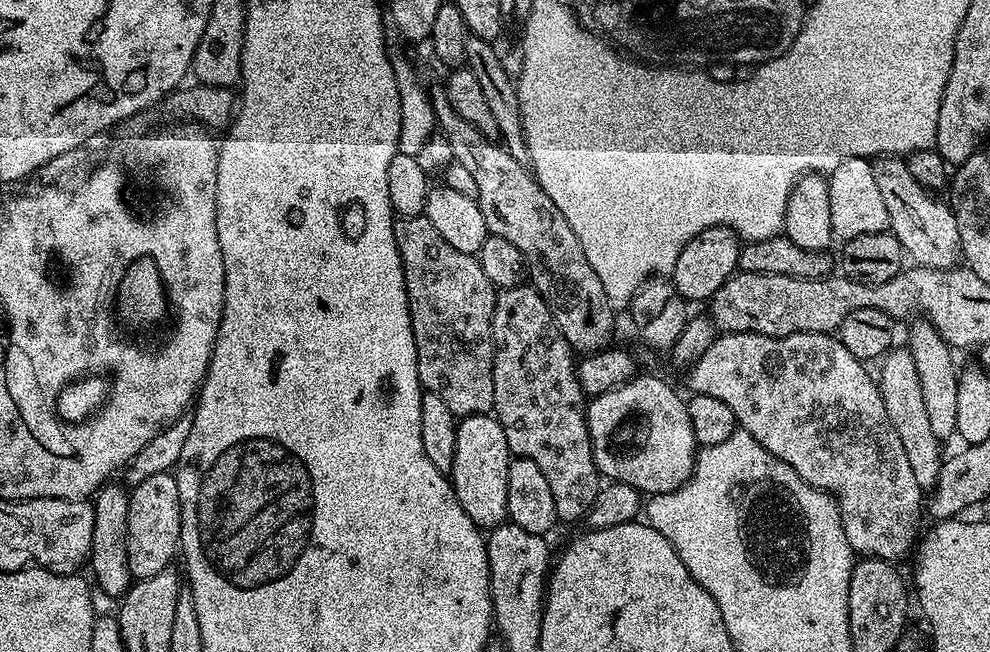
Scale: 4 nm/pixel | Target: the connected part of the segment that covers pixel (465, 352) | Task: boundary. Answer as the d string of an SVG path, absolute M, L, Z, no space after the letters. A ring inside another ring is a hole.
M427 215L399 217L394 223L394 242L404 271L421 385L438 394L438 398L442 398L458 418L491 413L494 402L492 319L498 290L490 278L482 274L479 259L473 253L454 250L454 246L434 230Z

